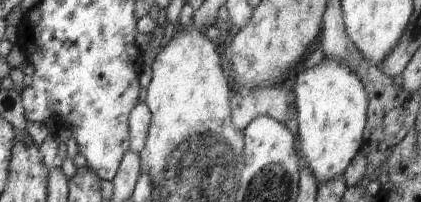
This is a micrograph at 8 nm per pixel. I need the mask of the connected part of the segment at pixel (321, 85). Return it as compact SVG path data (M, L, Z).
M325 58L315 67L298 74L292 92L298 122L298 146L320 185L321 181L343 174L362 146L368 105L366 90L345 63Z

